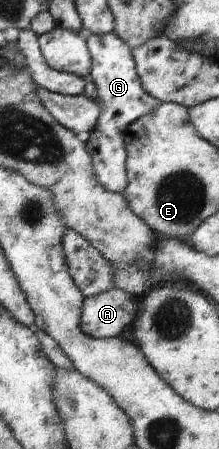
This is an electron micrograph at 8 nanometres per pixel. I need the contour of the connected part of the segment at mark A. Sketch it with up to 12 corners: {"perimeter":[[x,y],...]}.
{"perimeter":[[122,289],[85,297],[81,329],[95,339],[132,325],[139,299]]}

